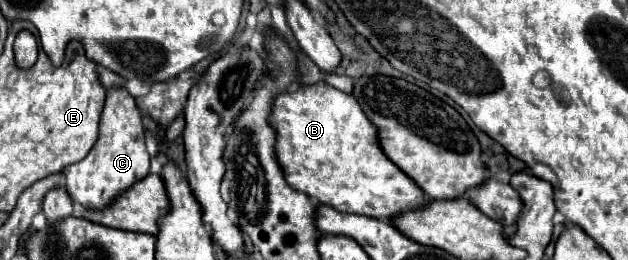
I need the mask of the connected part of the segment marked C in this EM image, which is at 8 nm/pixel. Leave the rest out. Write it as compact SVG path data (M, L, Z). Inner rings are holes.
M110 89L106 93L106 105L100 117L100 135L90 153L64 169L66 191L70 199L84 209L106 209L118 195L142 181L150 173L150 155L144 143L142 115L134 103L134 97L124 89Z

